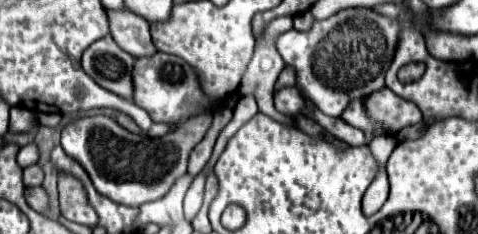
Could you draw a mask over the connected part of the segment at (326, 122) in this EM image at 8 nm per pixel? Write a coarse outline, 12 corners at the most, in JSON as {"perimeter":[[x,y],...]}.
{"perimeter":[[313,108],[311,118],[349,146],[367,144],[363,130]]}

